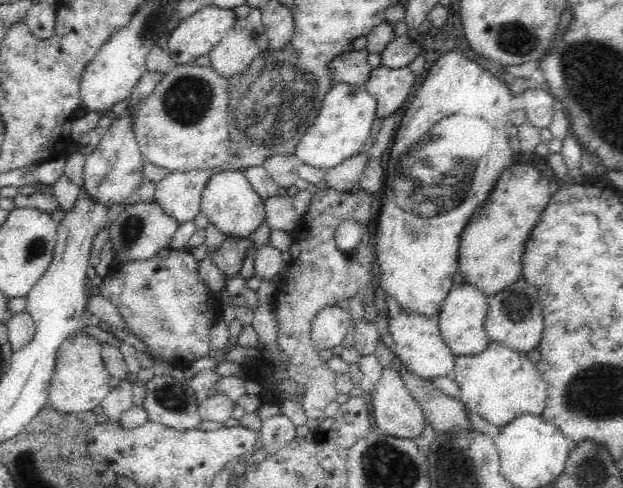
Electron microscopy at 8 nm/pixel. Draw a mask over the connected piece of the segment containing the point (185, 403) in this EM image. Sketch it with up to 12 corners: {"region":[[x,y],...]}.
{"region":[[155,375],[144,384],[147,419],[178,430],[201,423],[187,381]]}

